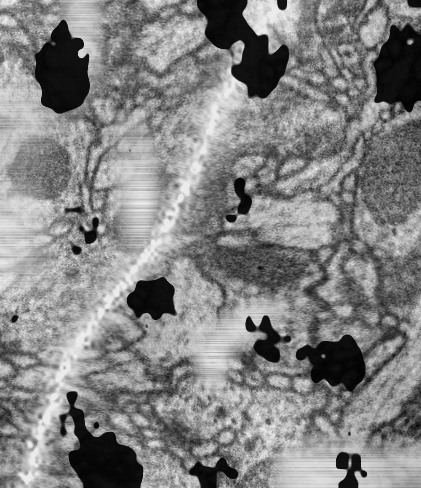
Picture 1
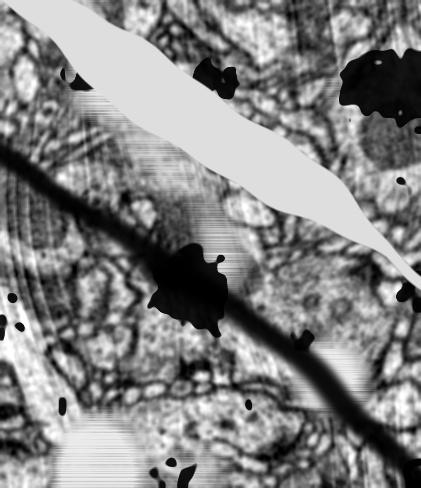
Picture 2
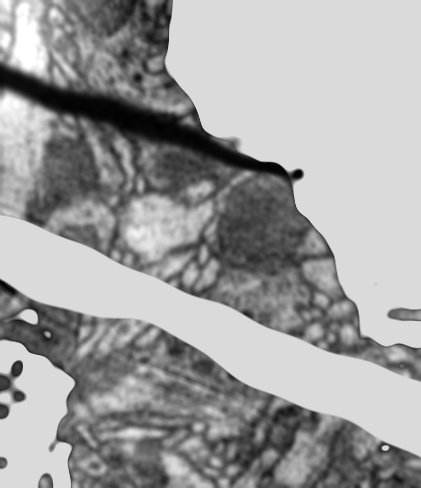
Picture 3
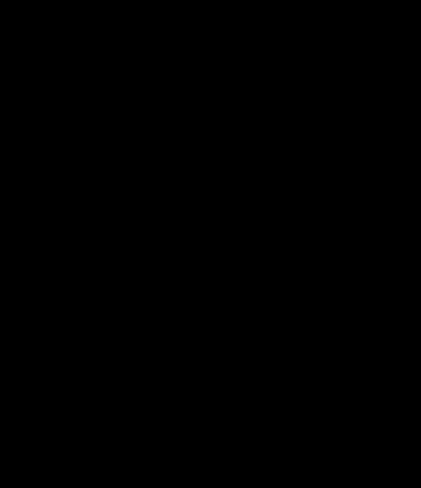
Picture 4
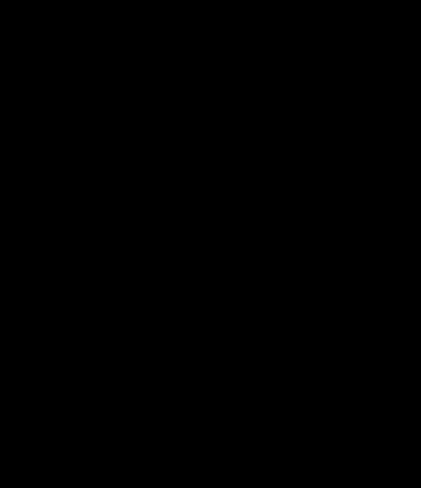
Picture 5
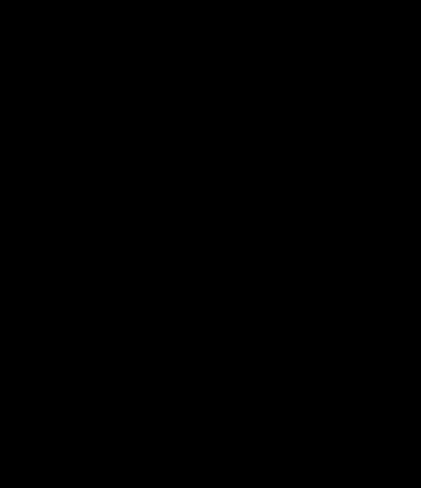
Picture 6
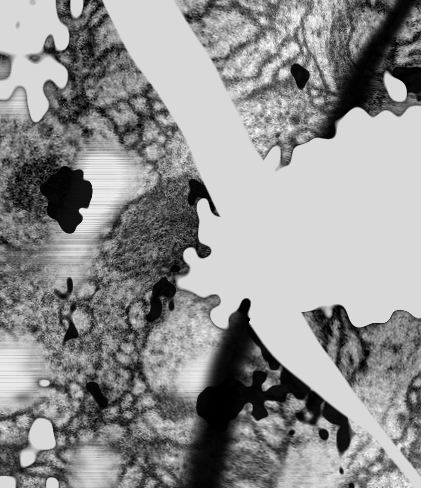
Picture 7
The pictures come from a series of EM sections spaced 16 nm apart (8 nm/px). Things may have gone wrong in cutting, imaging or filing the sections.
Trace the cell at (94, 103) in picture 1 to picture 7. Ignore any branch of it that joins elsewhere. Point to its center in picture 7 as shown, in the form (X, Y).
(125, 117)

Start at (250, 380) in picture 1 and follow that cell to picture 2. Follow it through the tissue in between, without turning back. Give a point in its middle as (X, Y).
(181, 388)

